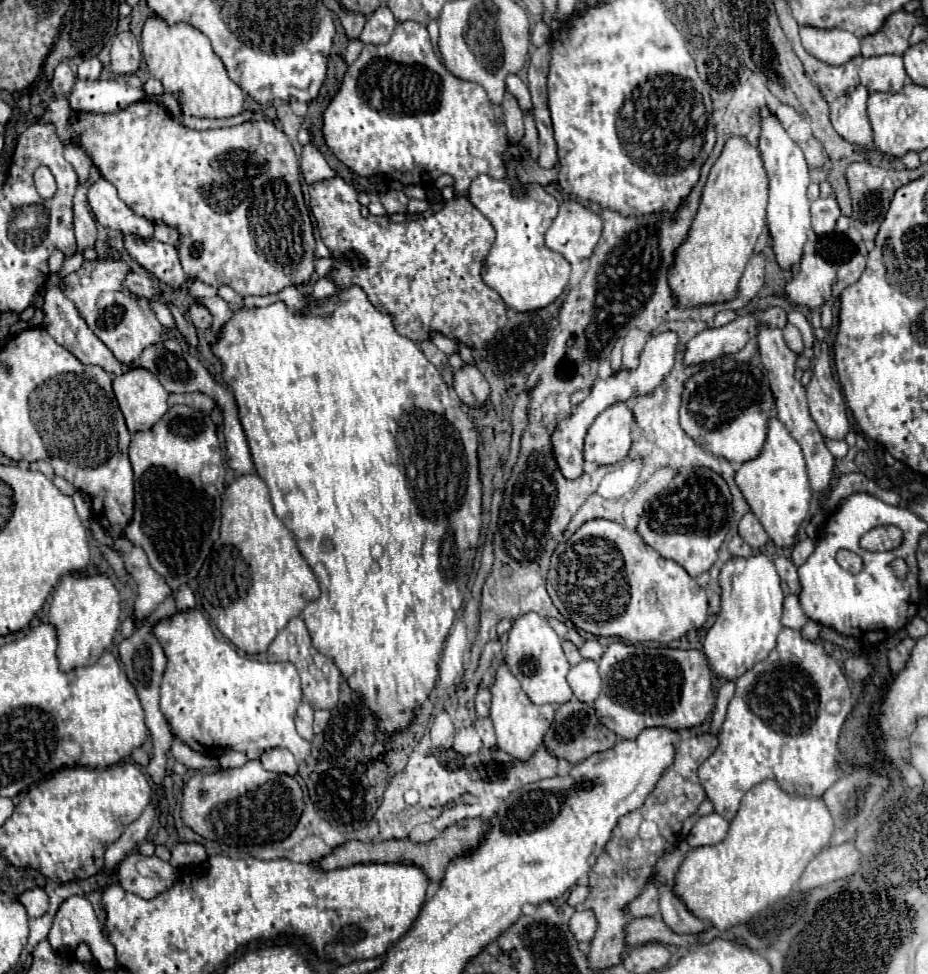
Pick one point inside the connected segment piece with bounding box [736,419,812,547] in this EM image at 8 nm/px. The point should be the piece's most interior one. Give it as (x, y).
(775, 484)

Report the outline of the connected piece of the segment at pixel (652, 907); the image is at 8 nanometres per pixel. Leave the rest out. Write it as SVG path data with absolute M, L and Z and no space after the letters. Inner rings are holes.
M653 882L644 887L644 891L628 903L628 915L630 917L652 917L658 913L658 889Z

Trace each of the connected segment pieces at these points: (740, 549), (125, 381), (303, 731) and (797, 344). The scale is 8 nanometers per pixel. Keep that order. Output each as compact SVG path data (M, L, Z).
M734 535L728 547L730 547L730 553L734 557L748 557L748 555L752 555L752 549L748 545L744 545L744 539L740 535Z
M132 367L114 377L114 395L130 433L148 431L168 409L168 391L144 367Z
M302 701L300 707L298 707L298 713L296 713L296 731L298 731L298 735L304 737L306 741L312 741L312 739L314 739L312 715L314 715L314 709L310 707L310 703L308 703L308 701Z
M790 323L784 327L784 341L786 341L786 345L788 345L792 351L796 351L796 353L802 353L802 351L804 351L802 335L800 335L800 331L798 331L794 325L790 325Z

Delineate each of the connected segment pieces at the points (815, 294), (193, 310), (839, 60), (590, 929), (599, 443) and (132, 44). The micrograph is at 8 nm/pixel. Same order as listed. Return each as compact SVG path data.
M804 255L794 277L784 285L784 293L800 307L822 307L832 295L832 283L836 281L835 264L820 255Z
M192 303L188 307L188 313L190 313L190 319L192 319L196 329L208 329L212 325L212 315L210 315L210 311L202 303L200 305Z
M814 29L800 31L804 49L828 65L844 65L848 59L860 55L860 39L842 29Z
M584 909L584 911L576 911L572 915L572 919L568 921L568 927L572 931L572 935L578 939L578 941L590 941L596 933L596 917L592 915L592 911Z
M614 403L604 409L586 433L584 459L600 465L622 461L630 451L630 429L634 415L626 403Z
M118 33L116 39L112 41L110 57L112 57L110 69L116 77L136 73L142 61L142 53L136 37L132 33Z

